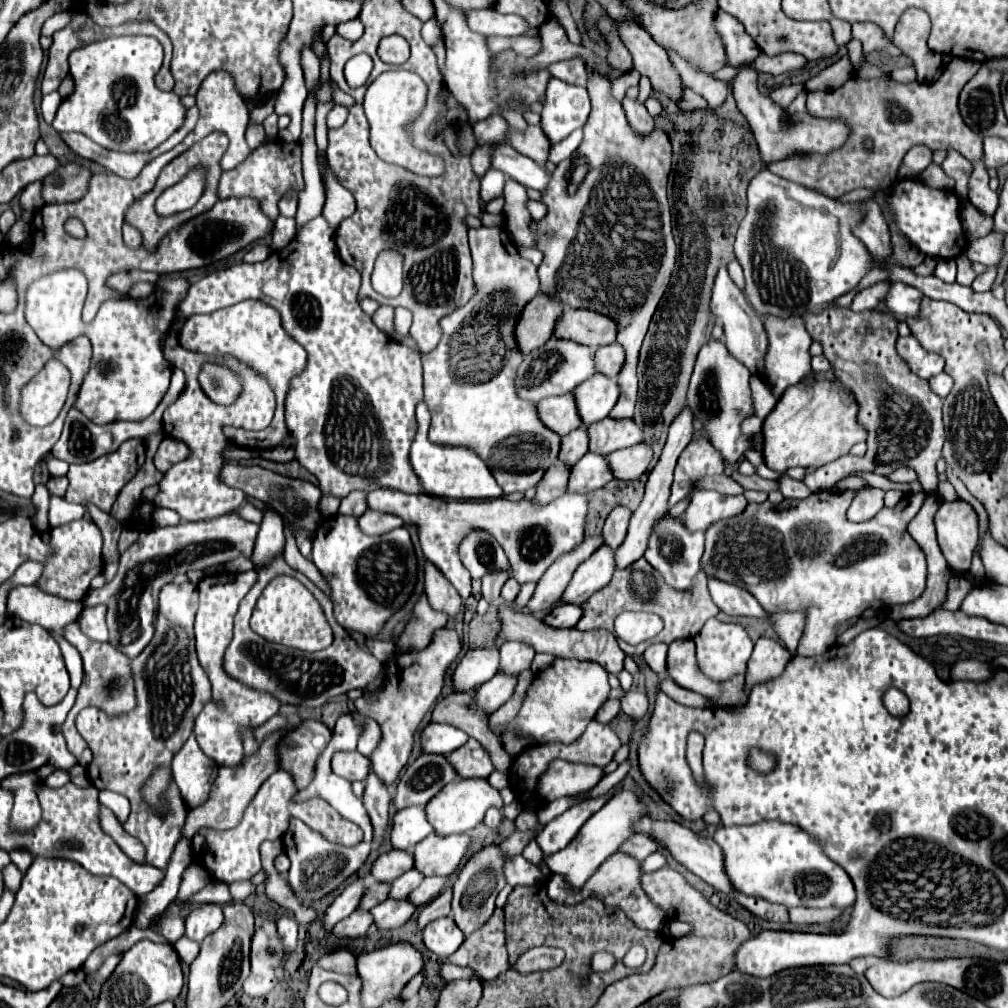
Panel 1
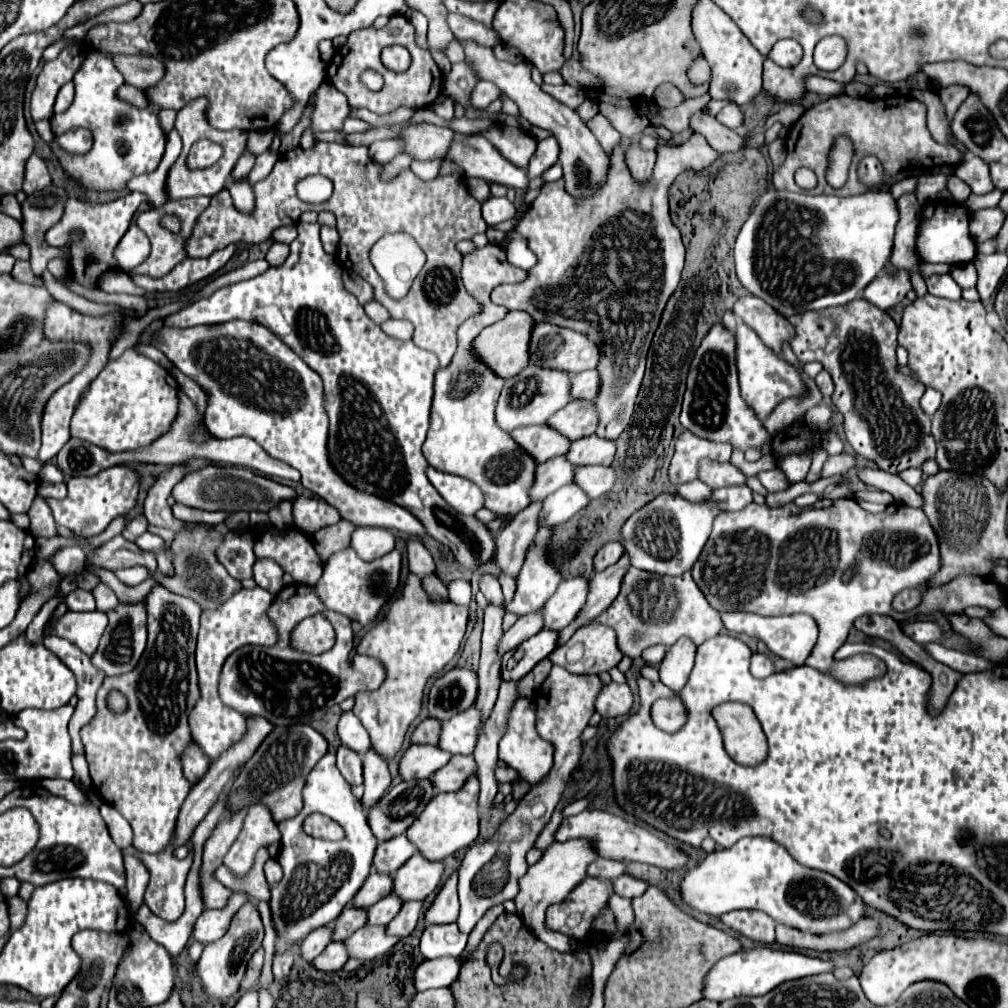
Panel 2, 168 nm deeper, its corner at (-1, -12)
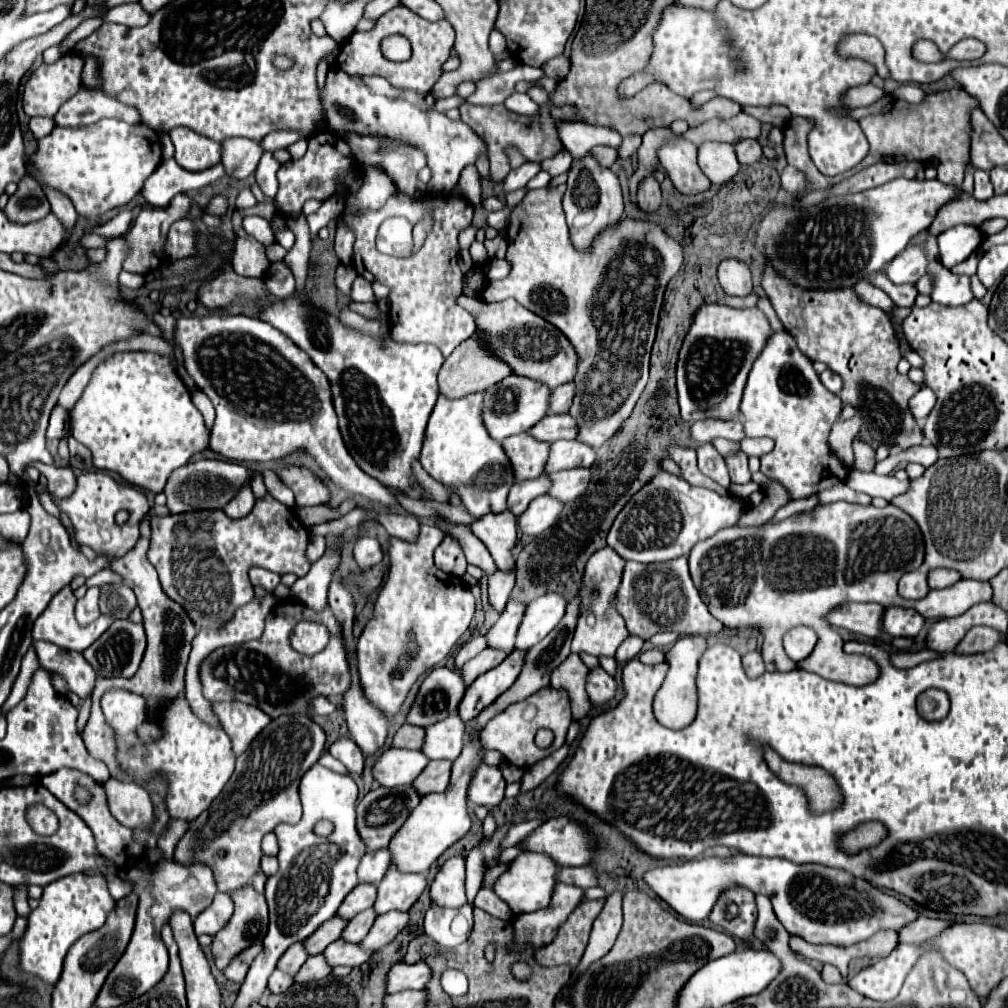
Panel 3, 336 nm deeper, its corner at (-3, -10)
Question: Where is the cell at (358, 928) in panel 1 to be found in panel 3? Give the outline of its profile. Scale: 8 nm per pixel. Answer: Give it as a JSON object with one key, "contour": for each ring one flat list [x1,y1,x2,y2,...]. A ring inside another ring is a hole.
{"contour":[[323,954,309,956,307,962,301,966,301,970,295,974,295,982,307,984,307,982,313,982,313,980,321,980,321,978,327,978,329,972,331,972,331,968,327,966]]}

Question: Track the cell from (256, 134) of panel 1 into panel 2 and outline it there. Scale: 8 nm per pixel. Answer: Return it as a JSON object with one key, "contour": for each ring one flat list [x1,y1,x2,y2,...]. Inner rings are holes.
{"contour":[[237,178,233,180,227,190,231,192,231,198,233,198,233,204,241,210,247,208,247,212,253,208,253,190,251,190,251,184,247,182,247,178]]}

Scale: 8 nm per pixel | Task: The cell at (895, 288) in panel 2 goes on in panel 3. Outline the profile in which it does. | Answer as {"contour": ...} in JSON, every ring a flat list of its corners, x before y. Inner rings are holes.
{"contour":[[907,246,907,250,903,250,903,254,899,254,899,258,895,258,885,272,895,284,915,284,927,272,927,256,923,254,923,246]]}

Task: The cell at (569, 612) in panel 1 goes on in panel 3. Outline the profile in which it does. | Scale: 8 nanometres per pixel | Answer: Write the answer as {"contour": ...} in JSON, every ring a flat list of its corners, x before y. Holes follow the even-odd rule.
{"contour":[[511,652,499,666,485,672,467,688,467,694,459,704,459,718,463,718,463,722,477,718,485,706,489,706,499,694,503,694,515,682,523,666,523,656,525,652]]}

